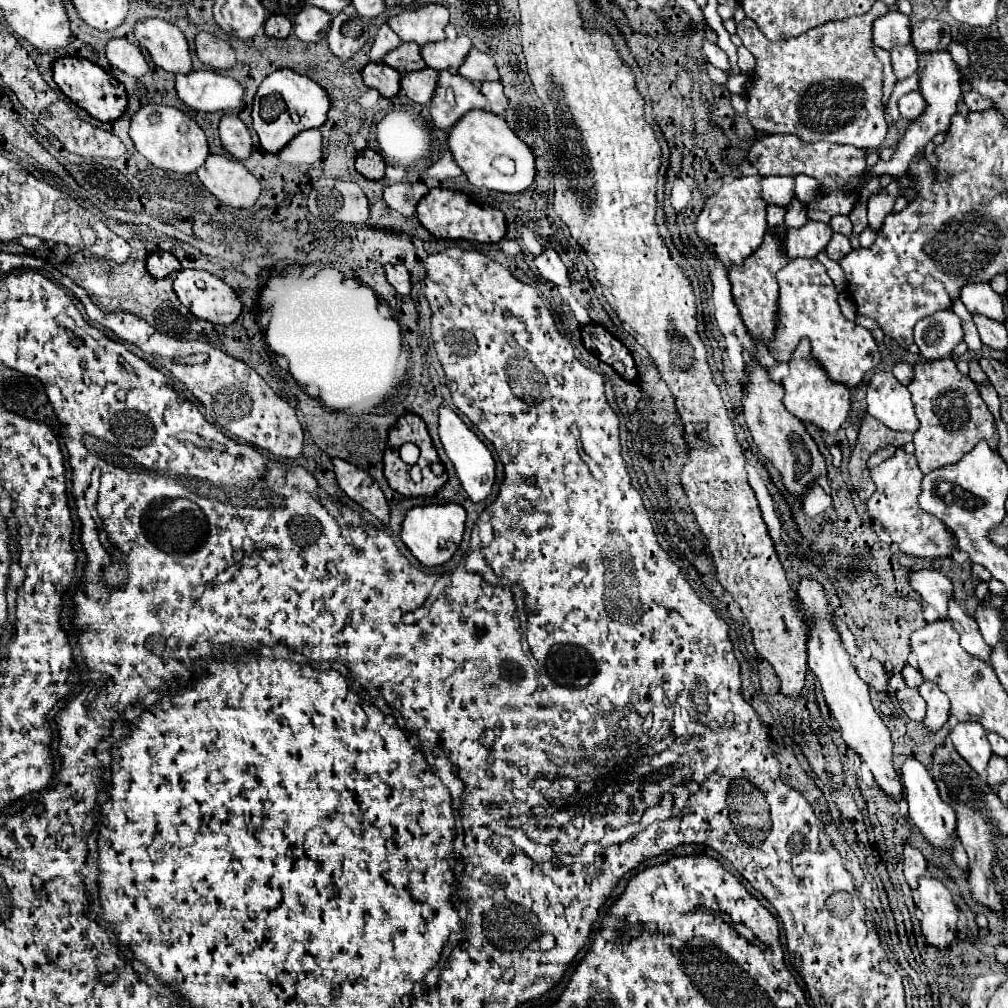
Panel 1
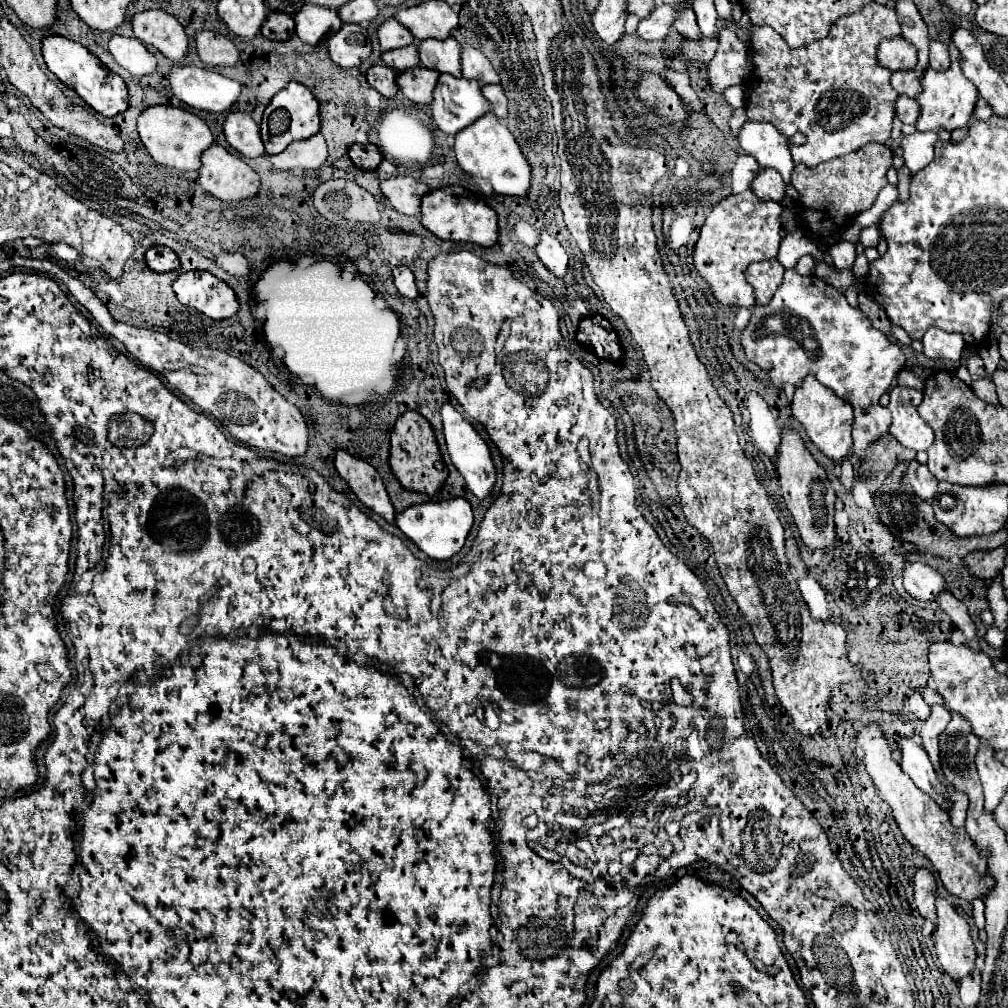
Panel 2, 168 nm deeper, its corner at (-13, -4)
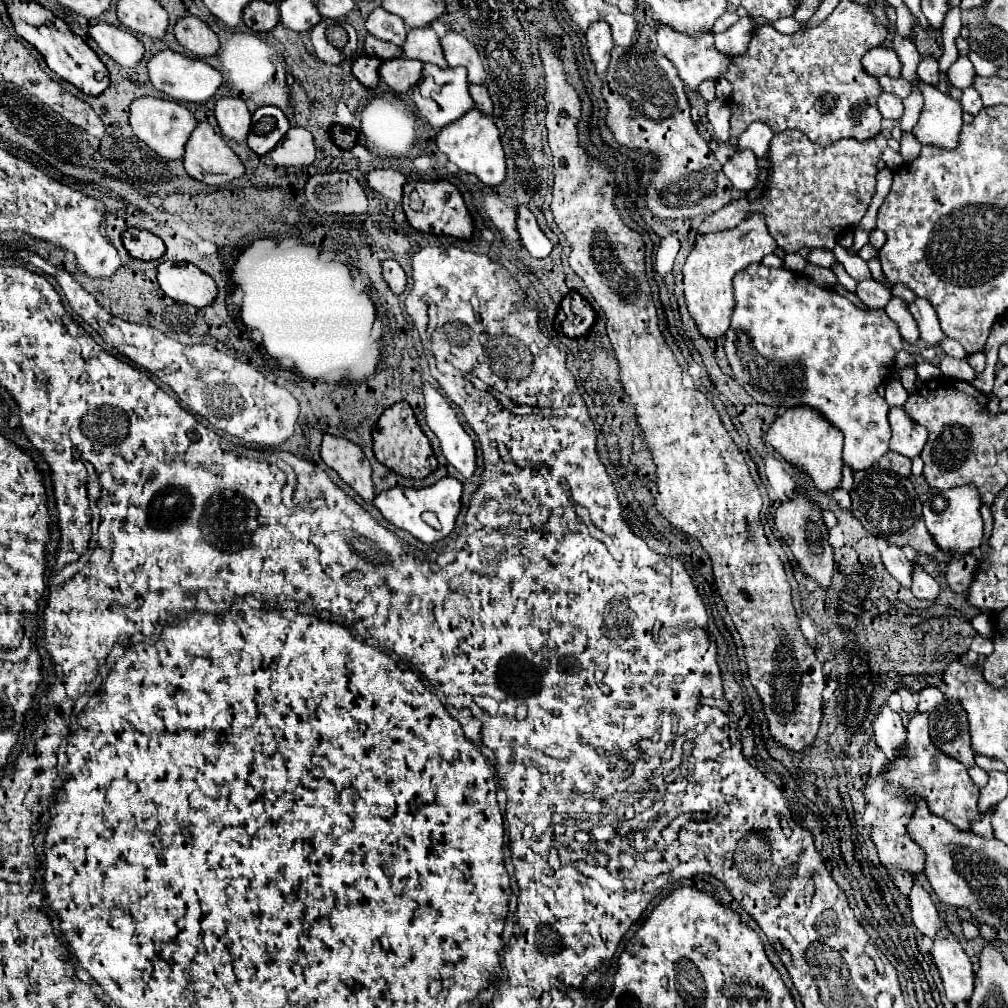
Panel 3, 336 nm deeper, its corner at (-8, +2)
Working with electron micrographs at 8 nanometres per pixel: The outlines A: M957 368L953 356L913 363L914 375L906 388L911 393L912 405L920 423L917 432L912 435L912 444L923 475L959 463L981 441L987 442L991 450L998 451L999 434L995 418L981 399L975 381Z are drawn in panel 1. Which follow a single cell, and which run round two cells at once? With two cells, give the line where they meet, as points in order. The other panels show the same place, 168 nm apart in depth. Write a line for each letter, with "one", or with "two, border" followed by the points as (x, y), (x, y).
A: one

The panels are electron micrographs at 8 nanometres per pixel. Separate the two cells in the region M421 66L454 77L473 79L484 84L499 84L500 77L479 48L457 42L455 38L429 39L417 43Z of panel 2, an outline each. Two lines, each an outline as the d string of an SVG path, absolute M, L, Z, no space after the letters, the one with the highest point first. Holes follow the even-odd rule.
M452 37L417 43L421 66L429 70L438 70L440 73L452 74L454 77L462 77L461 48L463 44Z
M463 43L461 66L463 78L476 80L482 86L500 82L500 77L492 67L490 60L483 52L480 52L479 48L472 47L470 44Z

